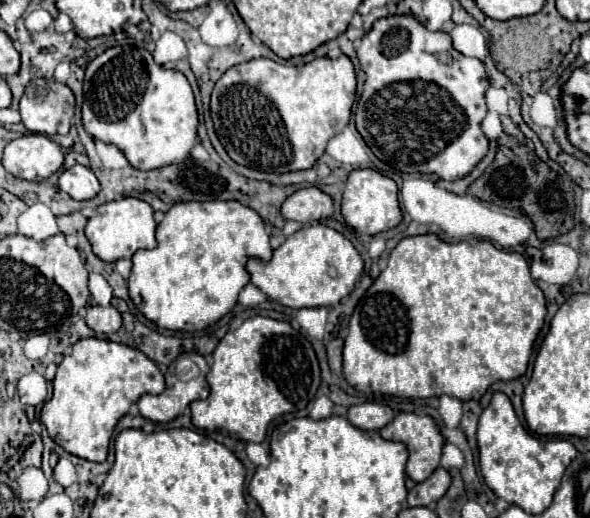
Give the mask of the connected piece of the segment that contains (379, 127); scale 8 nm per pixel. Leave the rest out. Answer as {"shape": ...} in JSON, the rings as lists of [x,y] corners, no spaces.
{"shape":[[[389,16],[389,18],[377,20],[373,24],[371,32],[367,32],[359,40],[359,44],[357,44],[357,58],[359,58],[359,64],[361,64],[361,70],[365,72],[367,78],[365,78],[365,86],[363,86],[363,92],[359,96],[357,110],[355,110],[355,126],[357,126],[359,134],[363,136],[365,144],[371,148],[371,152],[379,160],[387,162],[389,166],[393,166],[395,170],[405,172],[405,174],[415,174],[415,172],[419,172],[419,174],[435,174],[441,180],[461,180],[467,174],[471,174],[471,170],[481,162],[481,158],[489,150],[489,140],[481,132],[481,120],[485,118],[485,112],[487,112],[485,92],[489,88],[489,78],[487,78],[483,62],[477,60],[477,58],[463,56],[461,52],[457,52],[451,46],[451,36],[449,34],[445,34],[445,32],[427,32],[427,28],[423,28],[423,24],[419,24],[413,16]]]}

